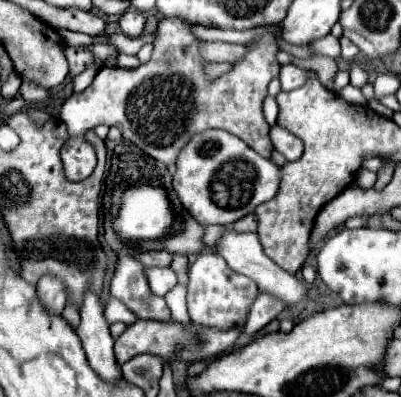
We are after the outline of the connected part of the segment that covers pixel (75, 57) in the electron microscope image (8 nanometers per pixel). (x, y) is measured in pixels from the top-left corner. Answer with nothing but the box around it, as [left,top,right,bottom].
[64,48,104,78]

